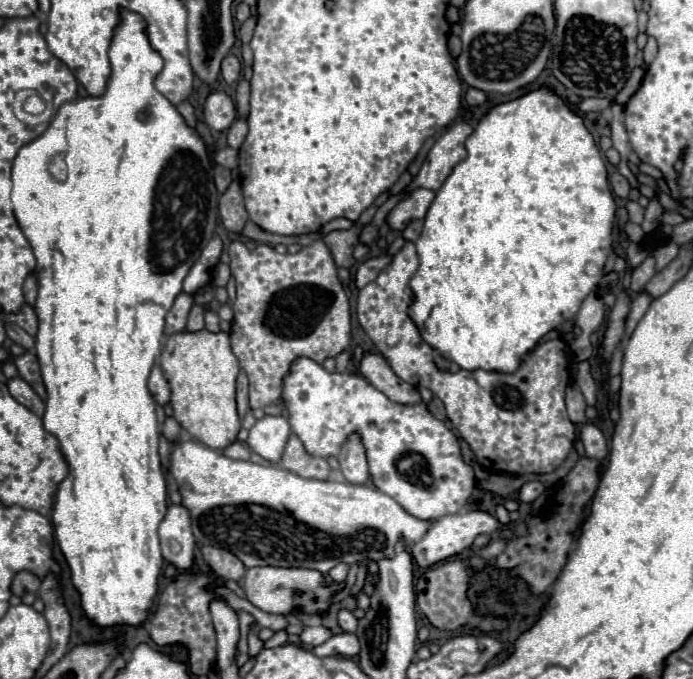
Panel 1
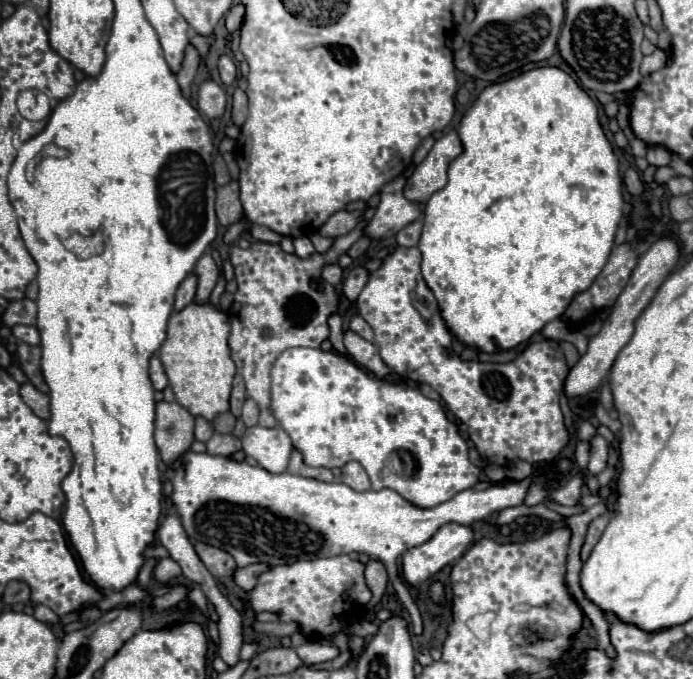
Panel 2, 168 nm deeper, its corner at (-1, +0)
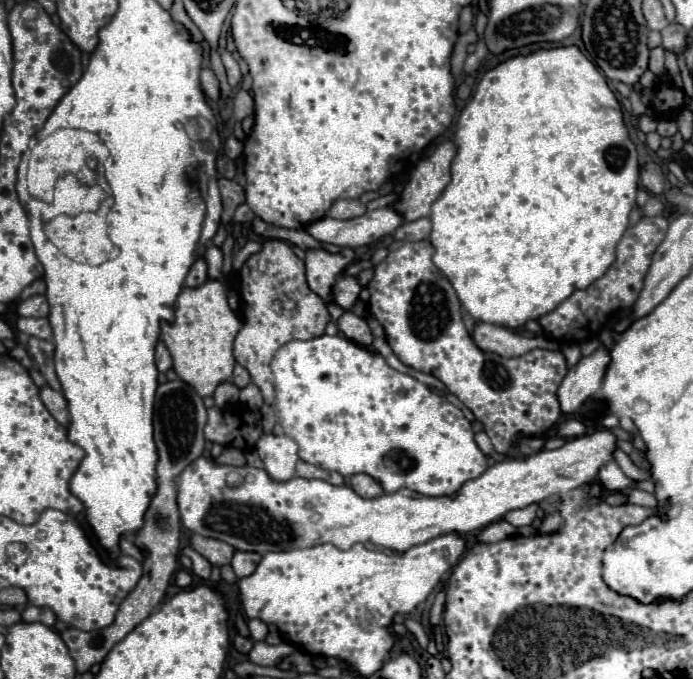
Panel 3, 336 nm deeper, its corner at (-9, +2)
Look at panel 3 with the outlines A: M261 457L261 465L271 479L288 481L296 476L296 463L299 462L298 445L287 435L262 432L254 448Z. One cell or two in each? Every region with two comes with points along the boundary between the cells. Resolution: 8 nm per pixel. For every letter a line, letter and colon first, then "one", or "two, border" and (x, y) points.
A: one

